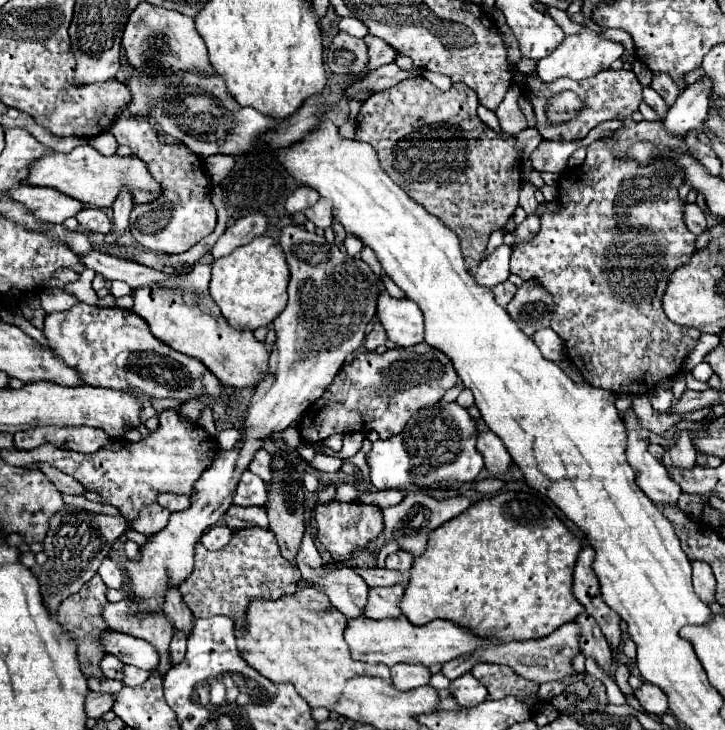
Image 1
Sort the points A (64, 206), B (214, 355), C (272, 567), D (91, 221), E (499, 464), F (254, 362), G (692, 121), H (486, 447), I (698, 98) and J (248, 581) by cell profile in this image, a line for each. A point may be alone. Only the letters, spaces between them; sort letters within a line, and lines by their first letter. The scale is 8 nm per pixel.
A
B F
C J
D
E H
G I

